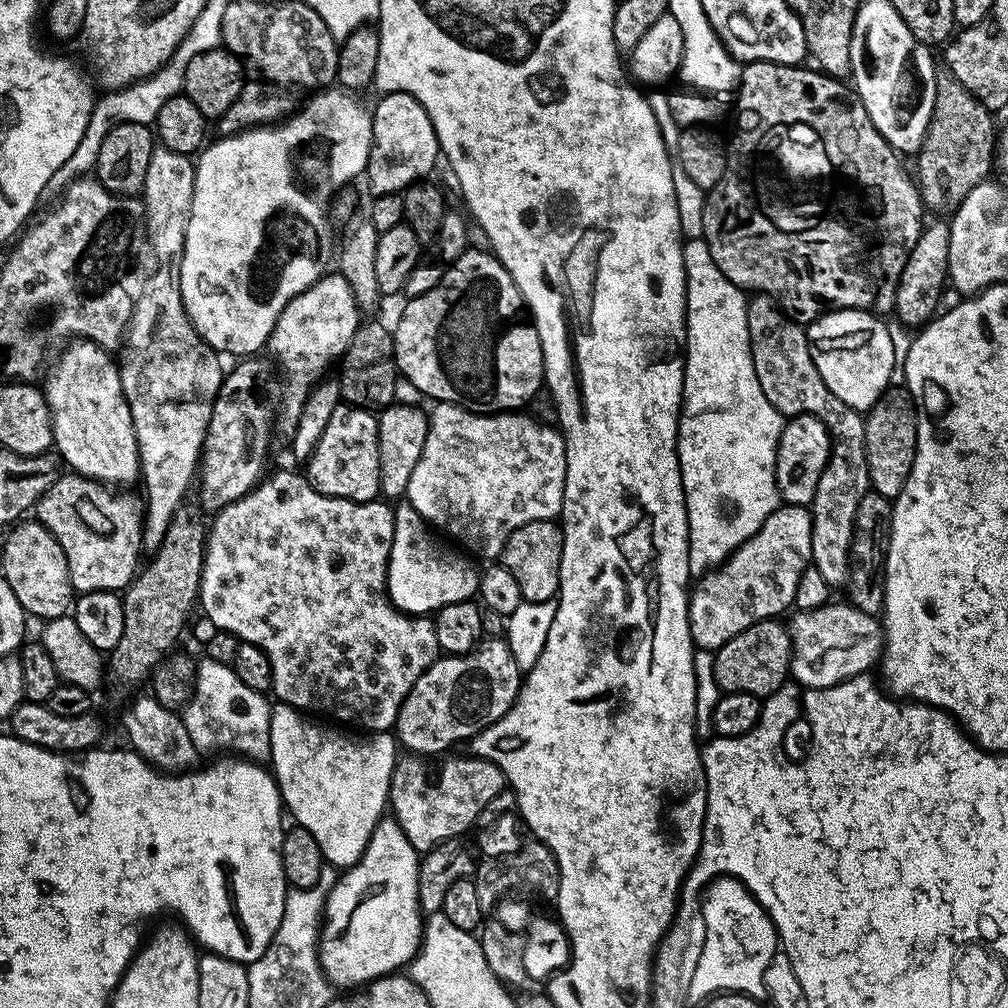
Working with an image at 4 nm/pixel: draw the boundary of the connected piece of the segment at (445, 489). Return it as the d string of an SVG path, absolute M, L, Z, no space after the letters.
M437 403L433 408L436 409L431 409L428 417L426 446L422 446L422 458L418 458L418 466L414 466L414 474L410 474L410 486L406 493L407 503L412 504L414 510L418 510L418 514L424 520L427 520L433 529L439 530L445 537L453 536L457 540L457 542L455 541L457 545L465 544L469 548L469 550L467 549L469 553L477 552L480 556L496 558L503 553L510 534L514 534L514 530L518 530L518 526L526 526L526 522L534 522L535 520L556 520L559 517L562 510L562 502L564 501L566 454L564 453L564 437L553 425L541 423L540 420L532 415L521 414L516 410L495 414L481 414L467 412L456 404L442 403Z

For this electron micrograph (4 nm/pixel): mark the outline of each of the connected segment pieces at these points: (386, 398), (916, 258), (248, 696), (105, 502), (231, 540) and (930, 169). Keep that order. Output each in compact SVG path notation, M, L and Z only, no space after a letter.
M361 323L360 328L350 338L350 346L339 361L338 379L343 403L354 408L379 410L387 408L394 401L394 382L398 375L396 371L396 355L392 332L380 324Z
M936 218L925 223L918 242L914 242L914 250L910 250L910 258L906 258L906 266L902 266L902 274L896 287L894 305L895 319L905 326L923 326L937 315L941 307L940 295L944 292L944 284L949 283L948 263L950 262L950 223L947 219Z
M204 658L196 665L196 689L192 700L182 710L182 719L194 746L201 753L208 752L211 748L229 748L229 753L239 754L241 757L257 762L264 762L272 755L270 750L270 714L272 709L265 693L250 690L242 678L238 678L235 667L219 664Z
M62 474L37 502L34 509L35 519L47 526L50 534L58 538L68 559L70 582L77 593L114 592L119 593L132 583L137 571L136 559L142 556L142 512L136 509L132 496L108 496L109 489L86 476Z
M276 472L270 476L261 479L252 491L230 502L230 506L220 509L211 517L204 546L204 569L200 575L199 607L204 607L213 629L229 632L245 644L258 646L264 651L266 658L270 658L271 695L276 696L279 703L289 704L292 708L307 710L309 713L325 712L328 716L337 716L341 720L339 723L344 726L357 724L360 727L357 729L360 730L387 732L395 725L402 702L406 694L410 694L414 682L418 682L423 672L441 655L433 621L428 616L408 616L398 611L388 598L388 559L394 538L392 508L380 498L359 504L346 498L324 496L312 487L307 475L301 473L299 476L296 472Z
M947 74L937 75L934 94L934 114L915 157L915 177L920 200L932 214L951 214L964 201L974 186L985 183L994 171L997 159L998 127L993 113L988 111L962 82Z

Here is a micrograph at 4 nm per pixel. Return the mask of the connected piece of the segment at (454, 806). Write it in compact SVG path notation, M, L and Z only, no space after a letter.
M404 754L397 759L388 798L391 815L398 826L402 826L406 838L410 838L410 846L414 846L418 854L423 854L444 840L463 837L463 832L475 825L486 802L505 788L506 781L502 770L494 766L494 762L465 754L457 760L446 761L433 784L423 784L416 777L416 760L417 757L412 754Z

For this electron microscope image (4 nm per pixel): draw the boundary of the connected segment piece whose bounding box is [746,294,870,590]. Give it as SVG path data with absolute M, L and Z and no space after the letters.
M756 294L749 299L746 326L750 326L750 350L758 374L758 386L762 386L762 394L770 398L770 406L777 408L786 418L802 414L817 416L832 439L832 453L826 462L826 470L822 470L822 478L818 478L818 490L814 490L810 505L811 567L826 578L829 589L843 589L852 575L852 538L856 534L858 506L870 491L864 416L846 406L842 398L830 394L830 386L822 382L822 374L818 374L818 366L814 366L807 331L769 296Z

